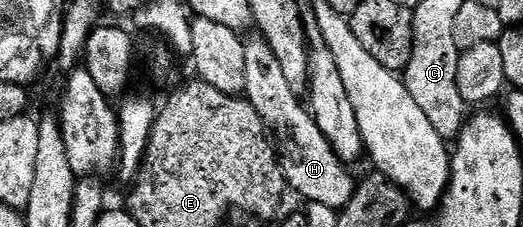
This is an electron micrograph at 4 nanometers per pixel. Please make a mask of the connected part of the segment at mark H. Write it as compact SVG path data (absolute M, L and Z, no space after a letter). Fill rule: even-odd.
M258 34L249 35L243 41L245 52L245 99L257 110L264 125L273 133L277 145L279 163L283 165L283 179L295 192L304 196L304 201L329 206L336 210L351 201L357 187L356 177L351 177L348 165L340 160L331 149L331 143L311 117L310 111L301 101L300 93L289 86L285 74L281 71L281 62L277 62L277 54Z

